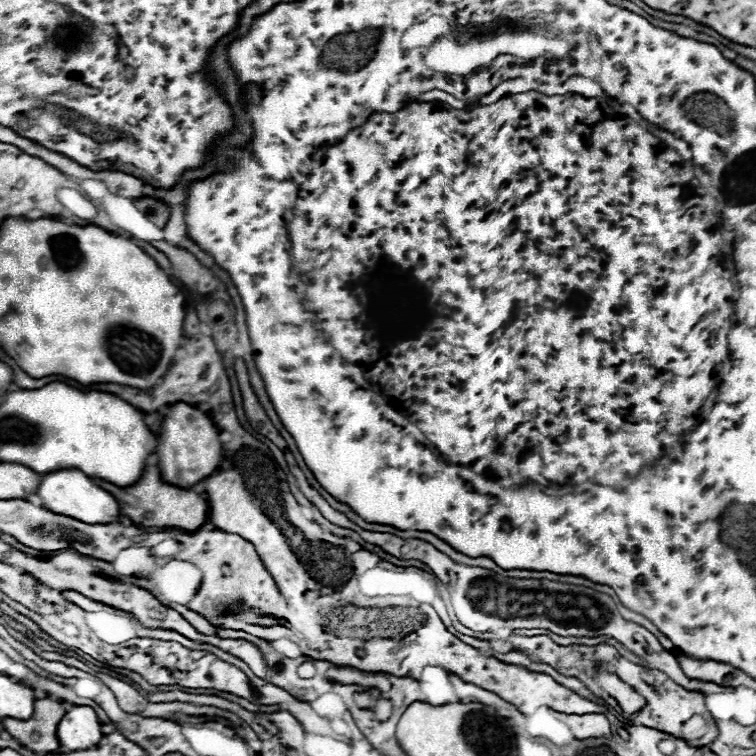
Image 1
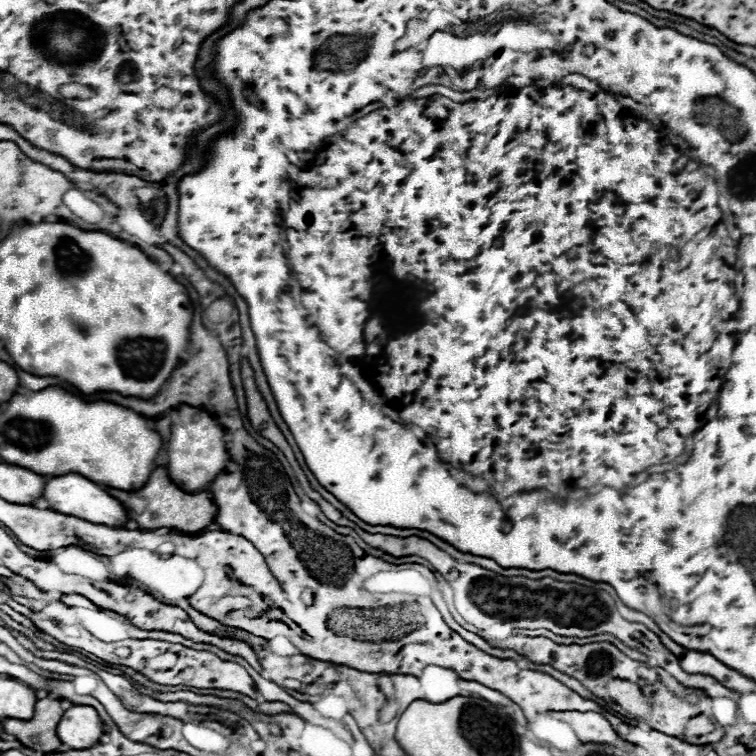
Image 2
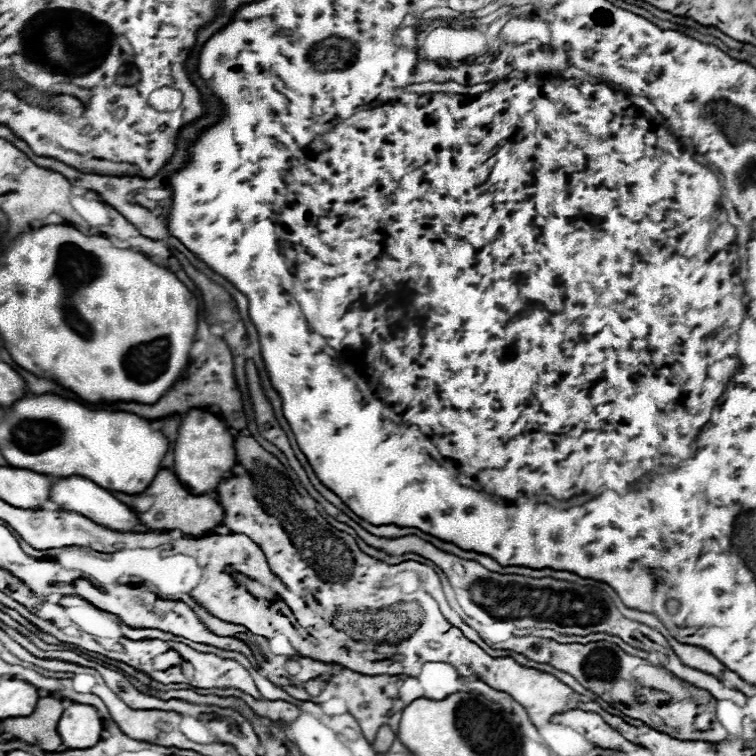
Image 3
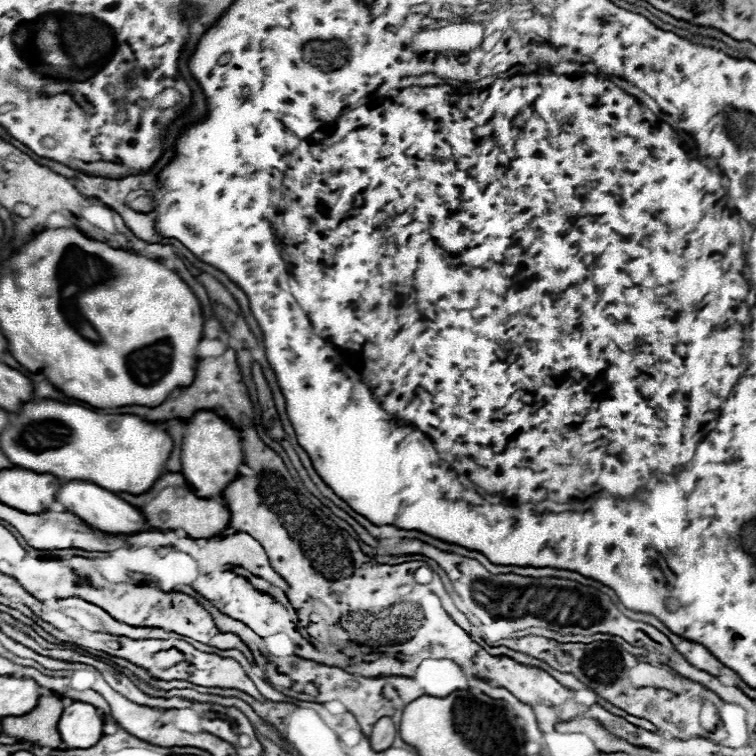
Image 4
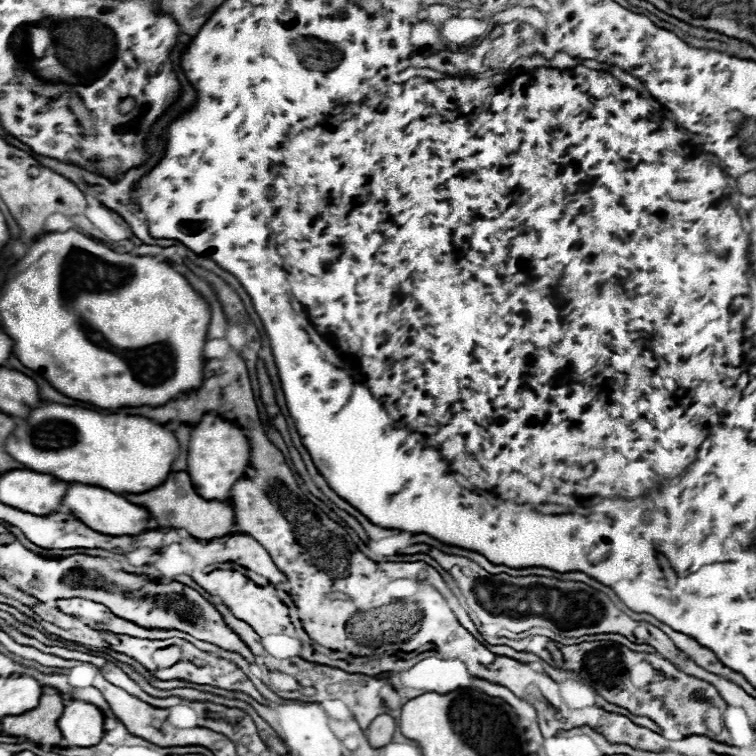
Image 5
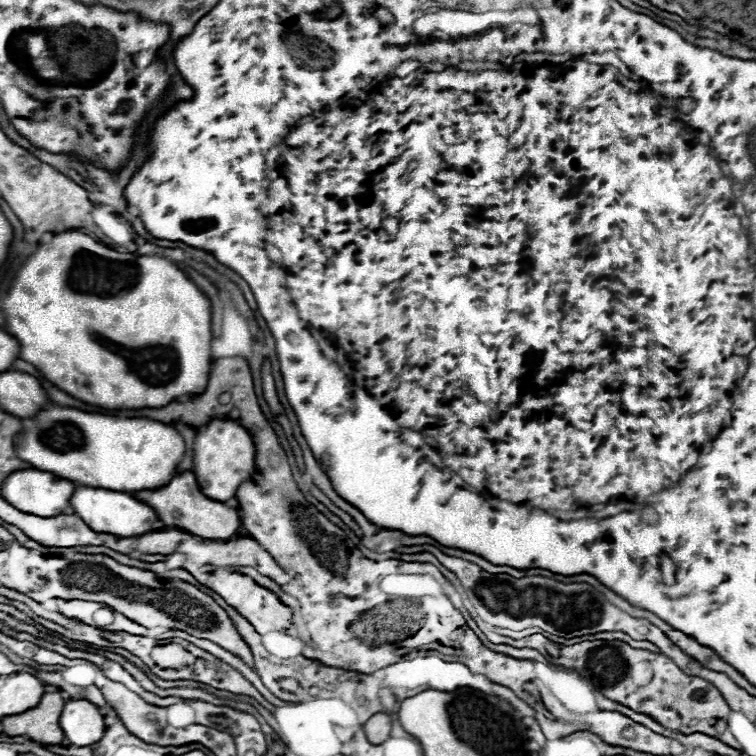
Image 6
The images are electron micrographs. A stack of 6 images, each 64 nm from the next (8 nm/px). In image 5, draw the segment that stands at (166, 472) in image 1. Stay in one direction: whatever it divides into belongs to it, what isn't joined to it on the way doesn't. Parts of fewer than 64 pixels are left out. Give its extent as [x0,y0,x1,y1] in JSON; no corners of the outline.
[188,414,250,500]

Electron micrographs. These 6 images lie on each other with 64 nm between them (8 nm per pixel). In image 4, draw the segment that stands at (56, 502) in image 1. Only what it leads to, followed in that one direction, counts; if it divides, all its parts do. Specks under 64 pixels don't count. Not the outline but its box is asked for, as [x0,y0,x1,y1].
[56,480,150,534]

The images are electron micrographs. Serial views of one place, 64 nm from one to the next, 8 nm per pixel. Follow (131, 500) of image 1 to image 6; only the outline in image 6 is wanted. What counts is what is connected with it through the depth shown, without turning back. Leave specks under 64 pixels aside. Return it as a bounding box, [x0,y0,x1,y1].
[136,472,240,540]

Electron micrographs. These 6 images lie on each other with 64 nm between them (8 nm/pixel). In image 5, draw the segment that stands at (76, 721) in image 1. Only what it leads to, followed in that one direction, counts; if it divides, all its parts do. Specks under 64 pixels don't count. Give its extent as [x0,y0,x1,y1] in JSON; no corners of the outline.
[58,700,104,746]

